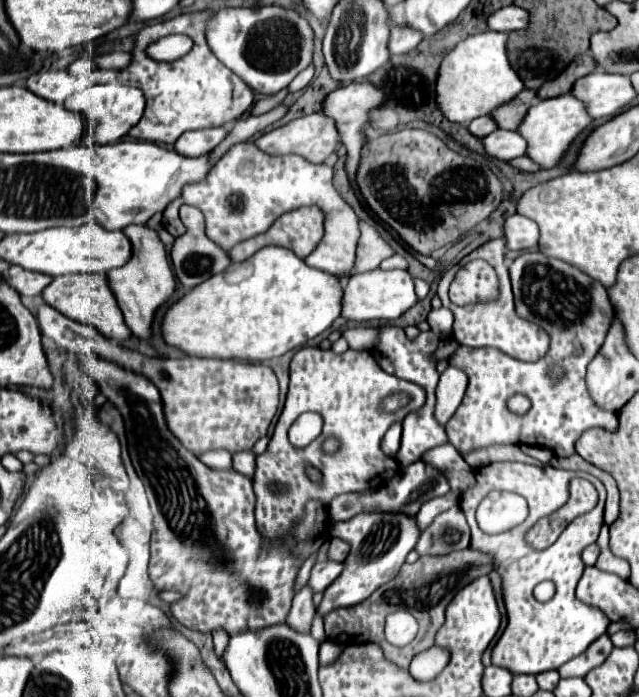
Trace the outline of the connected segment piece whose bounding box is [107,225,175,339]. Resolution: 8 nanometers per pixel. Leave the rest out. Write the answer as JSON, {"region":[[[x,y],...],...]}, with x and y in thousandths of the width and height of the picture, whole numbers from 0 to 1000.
{"region":[[[202,323],[192,331],[199,334],[208,352],[205,374],[199,374],[192,386],[177,386],[174,392],[167,392],[167,397],[174,406],[174,418],[183,423],[183,435],[196,452],[196,463],[205,472],[205,478],[218,486],[233,486],[239,452],[274,420],[274,395],[246,329],[233,323]]]}

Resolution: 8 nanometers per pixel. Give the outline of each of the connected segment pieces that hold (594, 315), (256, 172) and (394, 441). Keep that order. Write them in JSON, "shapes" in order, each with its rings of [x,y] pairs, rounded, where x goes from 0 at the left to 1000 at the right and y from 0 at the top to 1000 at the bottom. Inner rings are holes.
{"shapes":[[[[844,360],[812,366],[800,377],[797,392],[809,452],[844,466],[862,484],[859,504],[844,518],[825,521],[778,501],[718,498],[703,521],[734,538],[734,555],[718,587],[696,610],[700,627],[718,650],[775,636],[806,636],[840,638],[859,644],[872,656],[894,656],[900,653],[903,630],[919,615],[937,613],[962,621],[969,613],[966,593],[941,587],[925,572],[915,549],[919,524],[934,509],[959,463],[959,438],[950,415],[937,403],[925,400],[900,380],[862,372]],[[865,521],[884,529],[884,541],[878,547],[862,547],[853,538],[856,527]],[[806,564],[822,564],[831,572],[831,587],[818,598],[803,595],[790,581]]],[[[396,202],[374,205],[343,228],[343,234],[318,260],[293,265],[286,291],[280,280],[261,294],[255,303],[255,326],[271,340],[290,334],[290,323],[280,314],[283,294],[302,294],[315,300],[321,308],[321,337],[355,360],[371,349],[418,331],[424,320],[446,303],[459,303],[474,294],[496,294],[509,306],[509,340],[477,372],[477,377],[527,397],[546,397],[552,389],[556,354],[562,343],[559,308],[521,268],[521,240],[509,234],[493,237],[471,222],[421,222]]],[[[624,607],[612,610],[612,615],[603,621],[603,627],[599,627],[599,633],[596,633],[596,644],[599,644],[599,650],[609,653],[609,656],[615,656],[615,653],[624,647],[621,621],[628,621],[628,610],[624,610]]]]}

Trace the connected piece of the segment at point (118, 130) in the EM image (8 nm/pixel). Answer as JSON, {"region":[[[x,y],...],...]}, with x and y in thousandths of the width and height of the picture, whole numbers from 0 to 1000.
{"region":[[[167,119],[167,122],[146,122],[136,131],[124,133],[111,145],[102,148],[105,156],[111,159],[127,159],[133,165],[149,165],[155,174],[155,185],[149,194],[136,194],[130,199],[133,208],[149,208],[149,205],[180,205],[192,194],[202,191],[202,185],[224,168],[227,159],[227,136],[214,125],[199,125],[186,119]]]}

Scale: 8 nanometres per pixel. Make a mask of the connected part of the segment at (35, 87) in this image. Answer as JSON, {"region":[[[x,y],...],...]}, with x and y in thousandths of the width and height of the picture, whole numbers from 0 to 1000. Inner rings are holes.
{"region":[[[102,102],[55,105],[42,113],[42,128],[74,145],[99,148],[114,133],[114,108]]]}

